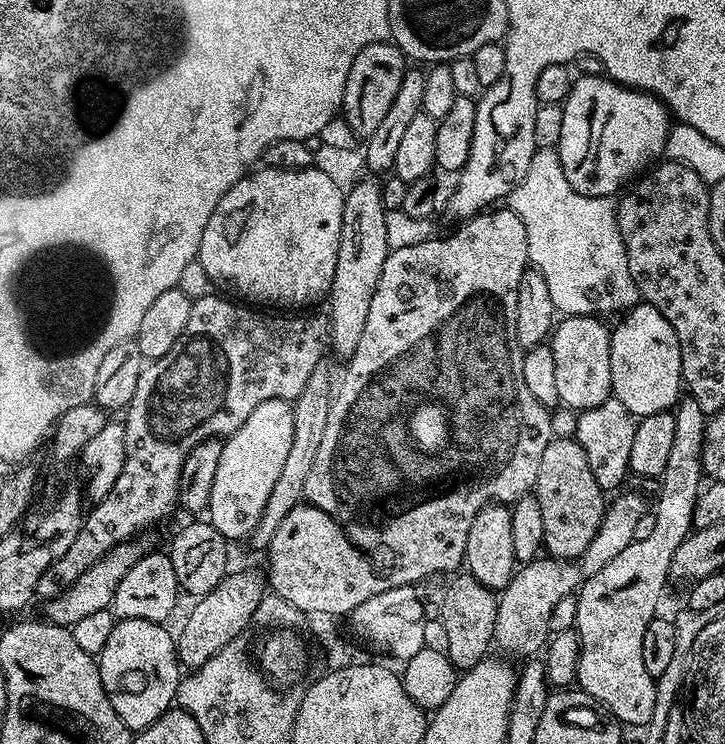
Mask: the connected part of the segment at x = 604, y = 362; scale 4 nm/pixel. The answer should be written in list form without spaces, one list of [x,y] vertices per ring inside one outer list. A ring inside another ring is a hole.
[[[564,316],[551,333],[550,347],[554,354],[554,375],[558,386],[558,398],[563,407],[576,408],[575,410],[593,408],[606,402],[612,396],[612,383],[610,382],[612,333],[609,325],[604,325],[600,320],[603,319],[596,316]]]

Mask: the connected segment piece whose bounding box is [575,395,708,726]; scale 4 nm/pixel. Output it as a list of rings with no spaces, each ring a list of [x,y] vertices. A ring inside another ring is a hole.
[[[685,395],[674,409],[674,443],[666,462],[666,470],[660,484],[660,497],[656,500],[656,517],[652,520],[652,529],[648,533],[632,541],[622,554],[617,554],[612,561],[598,574],[584,581],[578,589],[578,618],[576,619],[576,633],[580,635],[580,661],[576,678],[579,691],[593,696],[598,704],[612,713],[621,725],[640,724],[646,726],[651,722],[656,705],[656,680],[646,674],[646,666],[642,662],[642,634],[646,634],[646,626],[657,619],[656,607],[660,604],[660,595],[664,592],[664,583],[669,583],[670,562],[674,558],[674,550],[693,531],[692,511],[696,500],[702,491],[702,477],[704,466],[700,463],[704,449],[704,432],[708,428],[706,414],[694,398]]]

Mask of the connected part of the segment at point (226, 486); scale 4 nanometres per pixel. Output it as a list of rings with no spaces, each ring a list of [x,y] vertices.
[[[267,400],[262,406],[254,406],[250,418],[238,426],[238,430],[223,441],[222,458],[218,458],[218,470],[214,473],[214,486],[210,490],[207,519],[223,534],[224,539],[235,542],[251,537],[252,531],[262,518],[266,498],[274,490],[274,482],[286,462],[286,453],[290,451],[290,441],[294,439],[294,414],[291,403],[287,400]]]

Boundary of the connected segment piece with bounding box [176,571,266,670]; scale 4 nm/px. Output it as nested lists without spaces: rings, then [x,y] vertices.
[[[236,572],[224,577],[210,594],[199,597],[192,613],[184,620],[176,640],[176,659],[185,669],[195,670],[208,664],[210,658],[220,656],[227,644],[232,644],[253,623],[258,606],[266,595],[266,584],[252,572]]]

